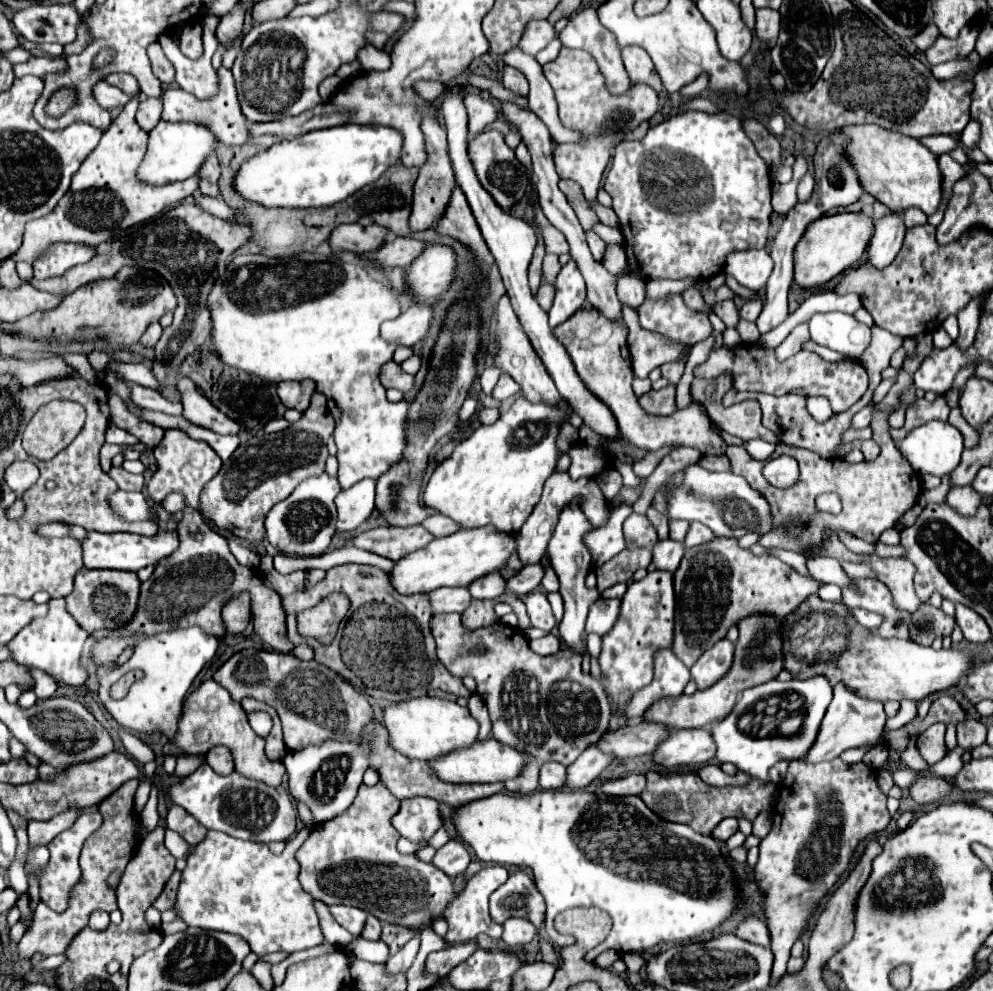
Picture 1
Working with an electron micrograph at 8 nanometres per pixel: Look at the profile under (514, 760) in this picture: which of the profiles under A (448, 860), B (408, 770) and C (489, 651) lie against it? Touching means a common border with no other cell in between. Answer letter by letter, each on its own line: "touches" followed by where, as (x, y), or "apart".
A: apart
B: touches (460, 783)
C: touches (510, 745)

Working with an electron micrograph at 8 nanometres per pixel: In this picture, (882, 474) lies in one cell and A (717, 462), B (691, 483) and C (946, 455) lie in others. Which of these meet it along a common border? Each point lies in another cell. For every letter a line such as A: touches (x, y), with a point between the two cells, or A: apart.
A: touches (729, 461)
B: touches (761, 495)
C: touches (907, 460)

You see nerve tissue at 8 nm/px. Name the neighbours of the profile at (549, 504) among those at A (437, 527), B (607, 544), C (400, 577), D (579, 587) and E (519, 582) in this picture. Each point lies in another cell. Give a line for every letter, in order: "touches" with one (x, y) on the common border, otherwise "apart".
A: apart
B: touches (607, 522)
C: touches (516, 543)
D: touches (558, 519)
E: touches (532, 563)

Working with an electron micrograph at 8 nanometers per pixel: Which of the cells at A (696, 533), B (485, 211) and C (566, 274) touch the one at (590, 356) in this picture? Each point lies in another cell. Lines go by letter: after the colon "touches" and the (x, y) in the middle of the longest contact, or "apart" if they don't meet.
A: apart
B: touches (587, 387)
C: touches (569, 316)

